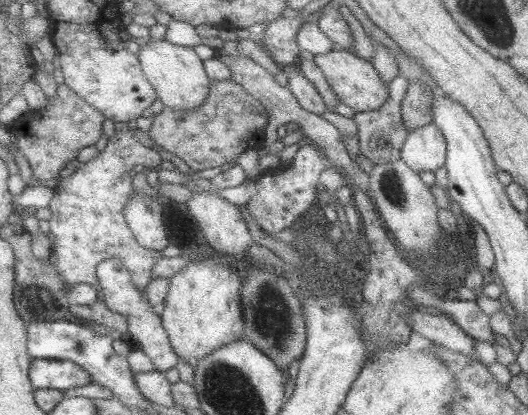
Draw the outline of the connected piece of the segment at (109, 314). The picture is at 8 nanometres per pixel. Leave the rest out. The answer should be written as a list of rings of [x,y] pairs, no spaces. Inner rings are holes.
[[[129,122],[115,123],[115,136],[107,142],[99,157],[83,163],[74,175],[62,178],[59,186],[55,187],[57,192],[50,207],[53,215],[49,221],[50,231],[55,236],[50,258],[65,277],[66,283],[70,287],[78,283],[90,283],[98,289],[96,303],[86,305],[87,320],[117,330],[123,338],[128,338],[128,318],[114,313],[108,307],[97,274],[98,264],[107,259],[121,259],[130,269],[133,282],[145,291],[153,280],[156,263],[164,257],[162,251],[143,246],[126,222],[125,203],[134,193],[130,171],[136,165],[158,170],[162,163],[158,151],[144,145],[135,130]]]

